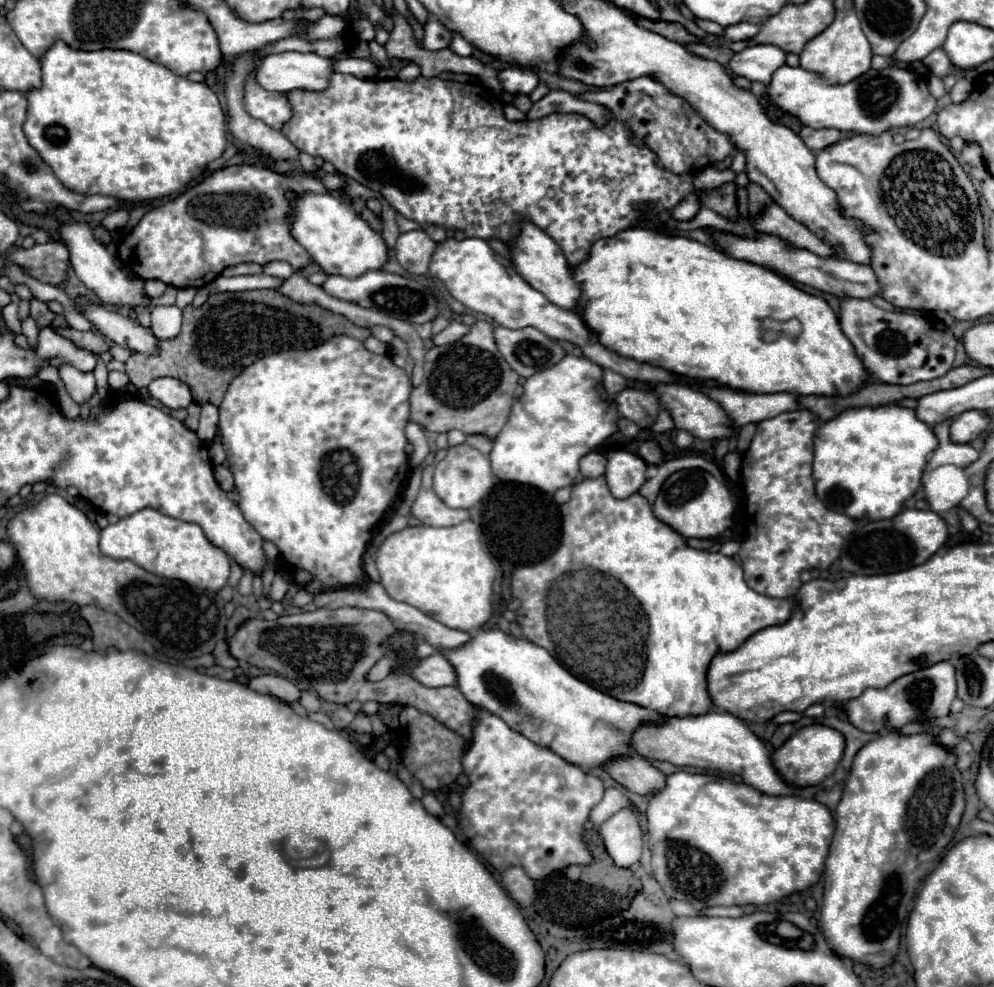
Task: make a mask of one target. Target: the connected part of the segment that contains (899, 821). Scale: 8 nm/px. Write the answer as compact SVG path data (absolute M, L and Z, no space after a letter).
M884 732L860 748L836 808L836 832L824 868L820 928L838 956L860 960L872 968L882 968L892 962L916 888L932 870L934 860L950 844L964 808L966 798L956 756L934 734L902 736L898 732Z

